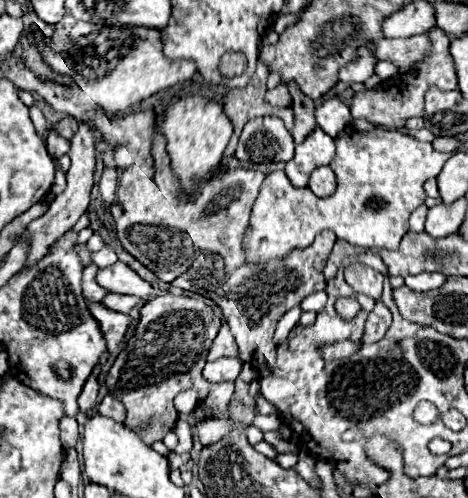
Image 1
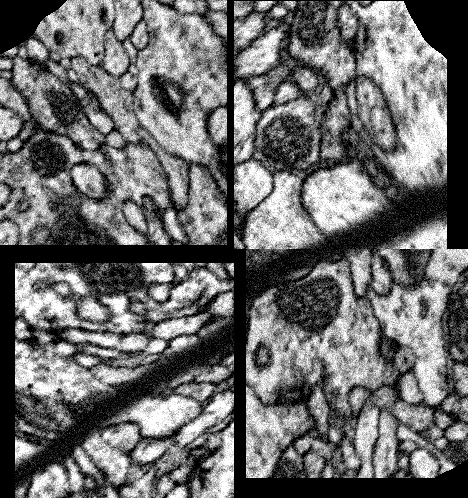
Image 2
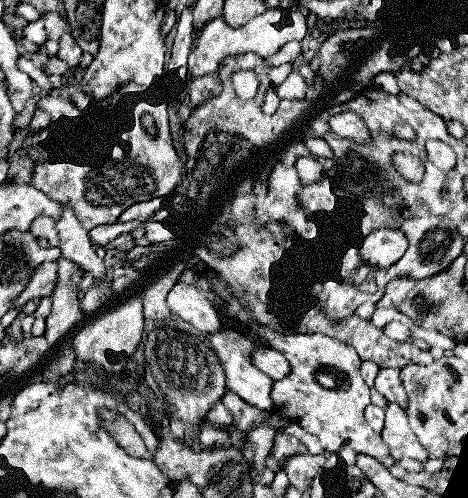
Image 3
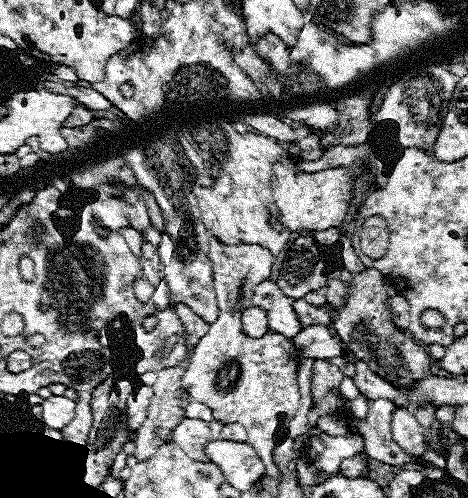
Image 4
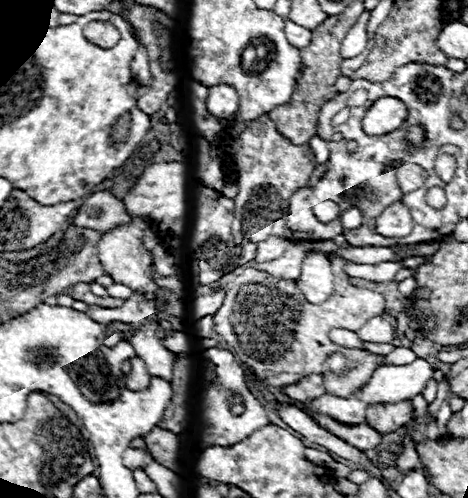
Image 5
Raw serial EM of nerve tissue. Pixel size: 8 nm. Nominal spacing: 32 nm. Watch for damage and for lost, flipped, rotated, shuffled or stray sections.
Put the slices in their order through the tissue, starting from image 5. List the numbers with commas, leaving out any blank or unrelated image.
5, 3, 2, 4, 1

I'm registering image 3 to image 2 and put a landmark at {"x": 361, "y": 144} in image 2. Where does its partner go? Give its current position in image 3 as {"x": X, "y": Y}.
{"x": 120, "y": 396}

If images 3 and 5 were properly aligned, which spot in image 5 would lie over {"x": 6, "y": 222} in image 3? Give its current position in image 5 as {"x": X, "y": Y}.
{"x": 114, "y": 407}

